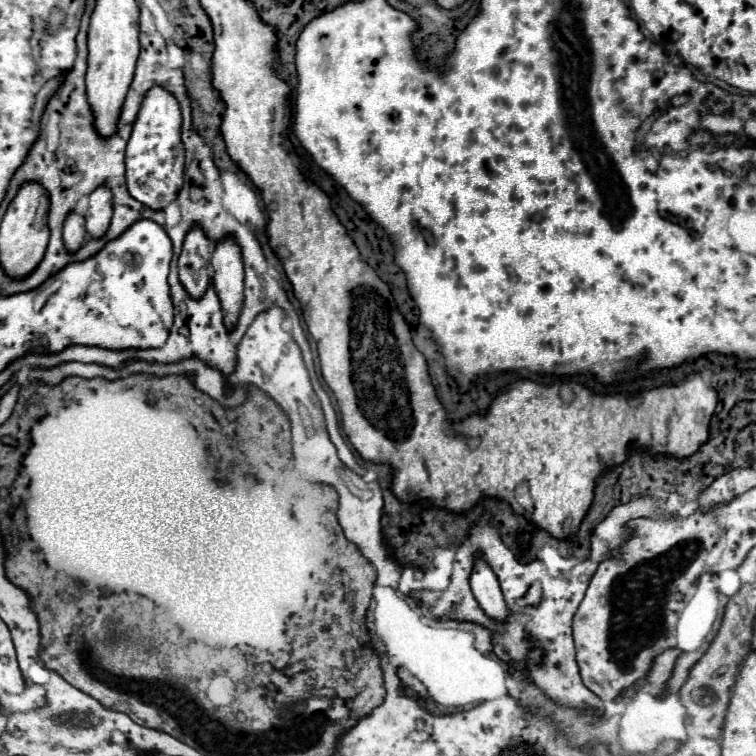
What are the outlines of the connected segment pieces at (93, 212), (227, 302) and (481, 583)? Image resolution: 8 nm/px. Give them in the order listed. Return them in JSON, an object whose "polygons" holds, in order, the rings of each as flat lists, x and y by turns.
{"polygons":[[[98,186,90,194,90,206,84,218,90,238,100,238,108,230,112,218,112,192,108,186]],[[226,236,220,242,216,242,216,248,212,252,212,268,214,268,214,288,218,292,218,298,222,302,224,310,224,324,232,328,236,324,236,318,240,314,240,306,244,300,244,264,242,264,242,252,240,246,234,242,234,238]],[[478,554,474,558,474,568,470,574,470,586,472,586,472,592,478,600,478,604,482,606,482,610,490,618,508,618,510,616,496,574,488,566,488,562]]]}

